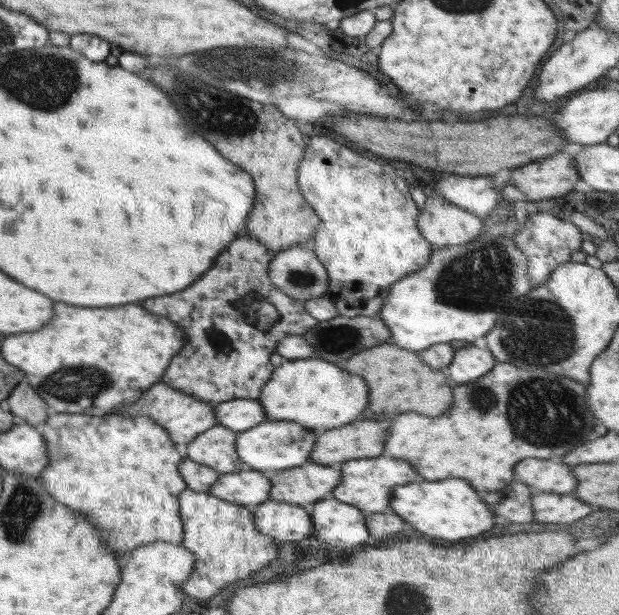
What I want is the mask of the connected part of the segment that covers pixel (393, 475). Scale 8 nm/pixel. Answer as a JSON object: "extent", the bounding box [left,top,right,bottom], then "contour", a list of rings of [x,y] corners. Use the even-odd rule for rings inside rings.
{"extent":[332,454,424,513],"contour":[[[388,454],[379,457],[364,457],[345,461],[339,465],[342,471],[342,480],[334,488],[332,496],[346,504],[352,504],[366,513],[377,513],[389,511],[390,499],[394,488],[408,483],[420,483],[424,477],[409,464],[400,458],[392,458]]]}

